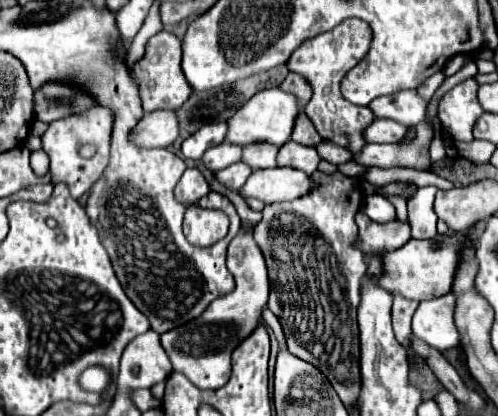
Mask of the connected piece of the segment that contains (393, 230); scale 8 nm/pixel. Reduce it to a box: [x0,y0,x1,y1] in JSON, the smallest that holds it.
[355,213,409,255]

